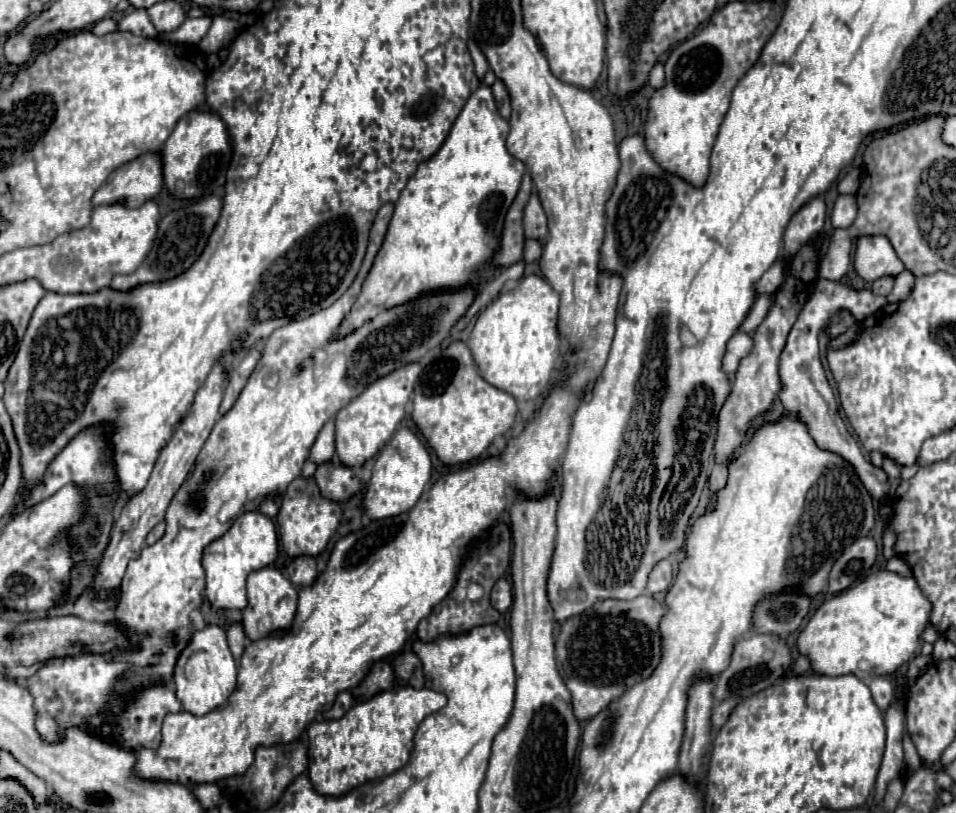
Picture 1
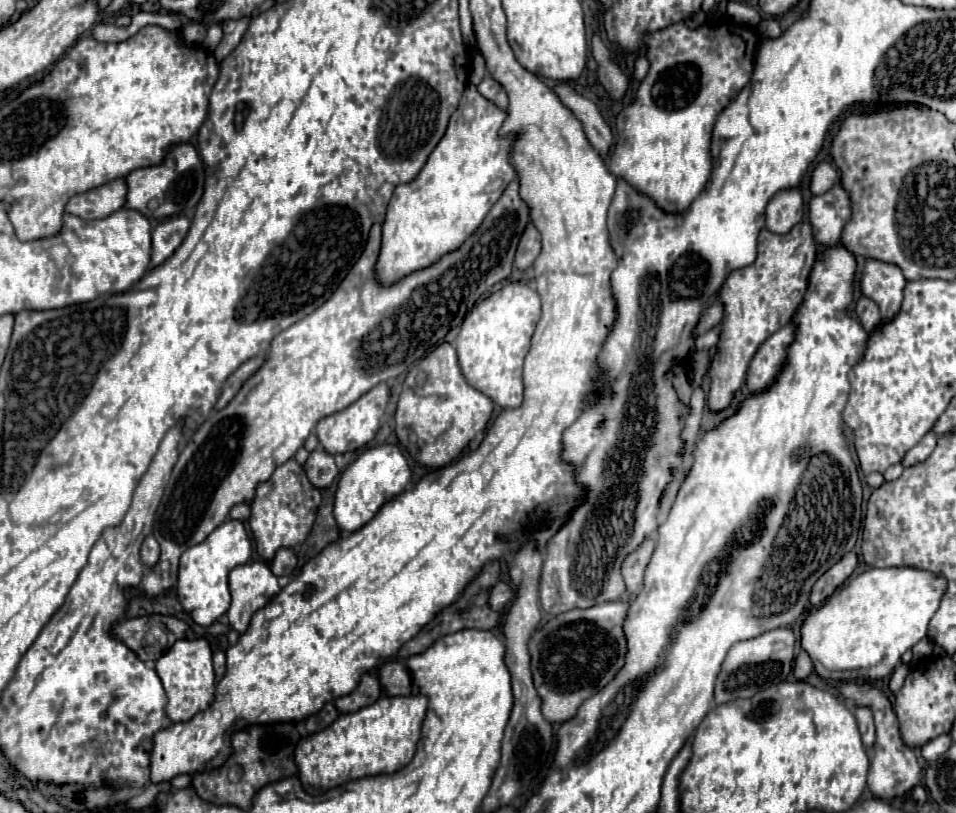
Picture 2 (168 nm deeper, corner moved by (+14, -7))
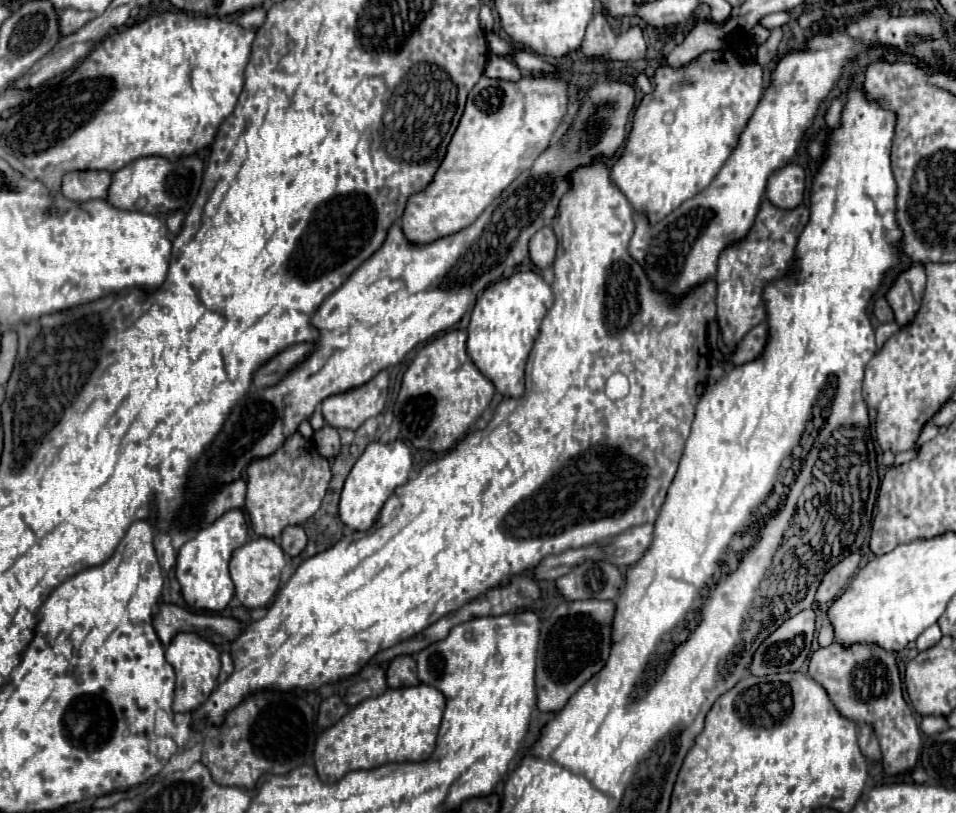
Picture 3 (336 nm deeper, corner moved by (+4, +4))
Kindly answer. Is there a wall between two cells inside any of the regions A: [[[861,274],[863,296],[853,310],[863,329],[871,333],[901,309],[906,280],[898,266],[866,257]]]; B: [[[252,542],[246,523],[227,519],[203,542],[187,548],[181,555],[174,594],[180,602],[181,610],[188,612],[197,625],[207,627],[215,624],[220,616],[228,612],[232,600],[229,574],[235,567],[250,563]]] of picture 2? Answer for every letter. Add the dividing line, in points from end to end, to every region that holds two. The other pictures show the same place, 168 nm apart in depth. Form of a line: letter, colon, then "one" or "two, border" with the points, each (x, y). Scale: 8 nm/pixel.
A: two, border (863, 295), (867, 295), (876, 303), (882, 320)
B: one

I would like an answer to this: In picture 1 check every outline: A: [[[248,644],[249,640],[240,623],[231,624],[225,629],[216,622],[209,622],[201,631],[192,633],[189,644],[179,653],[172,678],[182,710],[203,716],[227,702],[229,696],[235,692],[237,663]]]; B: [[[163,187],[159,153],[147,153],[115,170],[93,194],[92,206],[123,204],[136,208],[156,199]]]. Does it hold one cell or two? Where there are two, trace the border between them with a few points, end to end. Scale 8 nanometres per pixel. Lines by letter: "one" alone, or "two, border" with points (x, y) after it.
A: two, border (226, 629), (225, 634), (228, 648), (232, 657), (237, 662)
B: one

